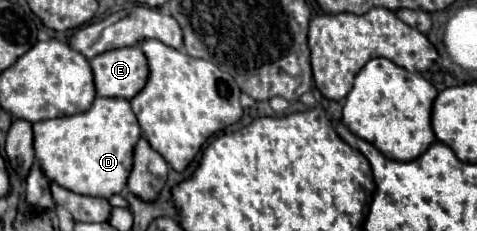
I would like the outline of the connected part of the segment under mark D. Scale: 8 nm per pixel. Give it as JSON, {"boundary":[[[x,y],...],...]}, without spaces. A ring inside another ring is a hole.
{"boundary":[[[97,96],[87,112],[35,122],[33,132],[35,158],[51,182],[77,194],[101,198],[111,198],[125,190],[133,166],[133,148],[141,138],[129,100]]]}

